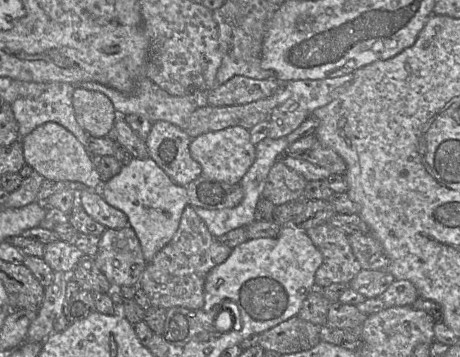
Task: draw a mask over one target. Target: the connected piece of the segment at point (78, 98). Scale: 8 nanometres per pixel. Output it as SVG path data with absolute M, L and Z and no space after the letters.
M81 85L75 86L73 108L80 127L95 138L107 137L119 115L104 94Z

